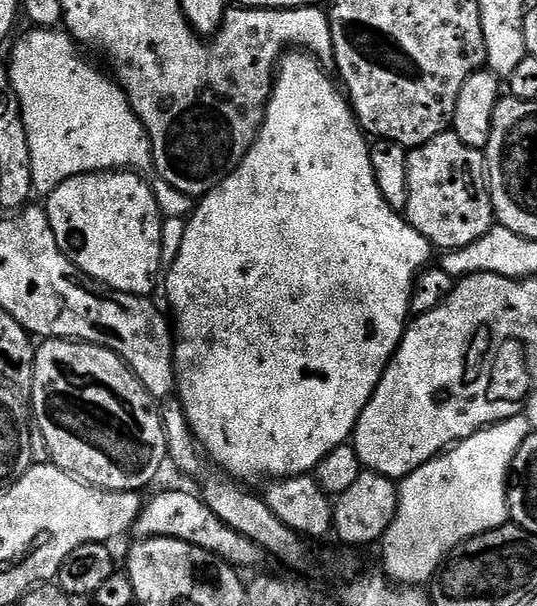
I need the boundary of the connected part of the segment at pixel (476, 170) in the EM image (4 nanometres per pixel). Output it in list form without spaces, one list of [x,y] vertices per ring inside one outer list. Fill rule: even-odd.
[[[451,129],[409,151],[407,189],[405,218],[420,235],[427,237],[434,248],[442,252],[463,249],[471,245],[471,241],[479,241],[483,233],[494,230],[495,212],[489,192],[486,152],[463,145]]]

